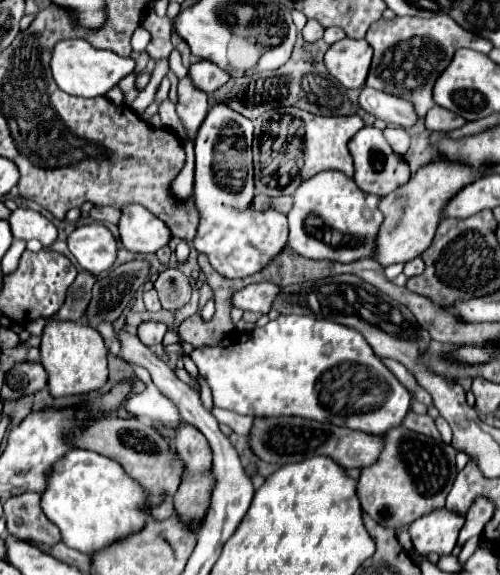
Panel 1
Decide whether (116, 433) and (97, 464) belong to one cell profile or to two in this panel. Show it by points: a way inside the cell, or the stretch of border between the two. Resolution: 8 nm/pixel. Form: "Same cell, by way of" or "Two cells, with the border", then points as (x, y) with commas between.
Two cells, with the border (76, 448), (96, 451), (98, 454), (110, 457), (114, 459), (114, 462), (118, 463), (118, 466), (122, 467), (122, 470), (126, 471)

